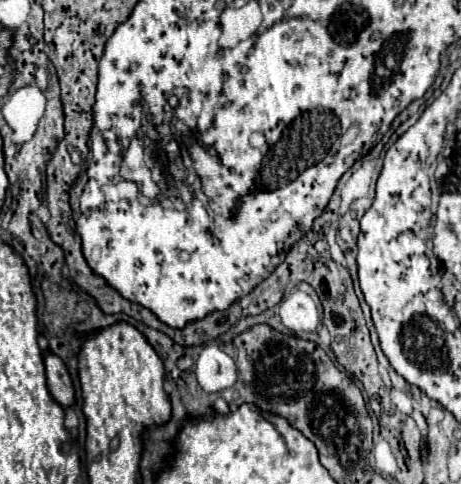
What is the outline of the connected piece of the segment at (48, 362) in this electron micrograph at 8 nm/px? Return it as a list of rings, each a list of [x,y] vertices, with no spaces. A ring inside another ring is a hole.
[[[45,354],[43,358],[43,366],[45,366],[45,374],[47,374],[47,386],[51,396],[61,404],[61,406],[69,406],[75,400],[75,390],[73,390],[73,382],[69,378],[69,372],[63,364],[63,360],[59,360],[59,356],[55,354]]]

